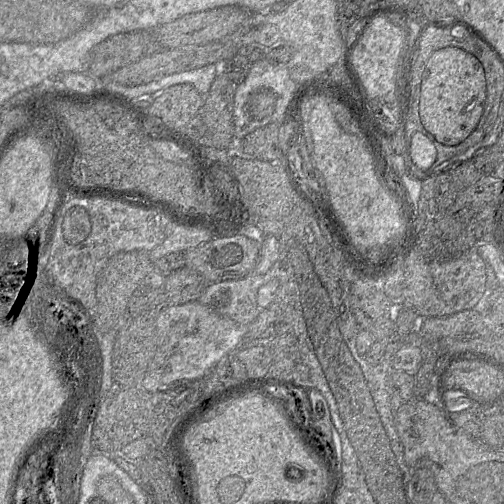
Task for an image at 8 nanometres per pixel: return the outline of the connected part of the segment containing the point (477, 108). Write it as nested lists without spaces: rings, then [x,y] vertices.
[[[457,45],[435,51],[428,58],[420,84],[419,116],[424,129],[444,146],[456,146],[476,128],[484,112],[486,79],[480,61]]]

